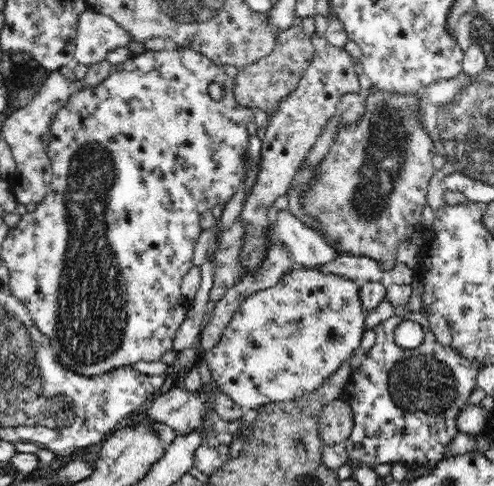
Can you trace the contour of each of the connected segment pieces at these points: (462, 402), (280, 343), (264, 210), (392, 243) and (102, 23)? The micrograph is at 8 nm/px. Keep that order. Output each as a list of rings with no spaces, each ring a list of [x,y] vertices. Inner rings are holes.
[[[407,312],[404,316],[394,315],[374,328],[376,343],[365,355],[360,366],[351,372],[341,399],[344,400],[353,415],[353,429],[343,442],[350,460],[360,460],[367,465],[403,463],[404,465],[424,468],[432,466],[448,452],[450,442],[458,434],[456,416],[469,406],[472,392],[477,389],[478,370],[470,361],[458,356],[454,348],[444,348],[435,341],[426,317],[421,312]],[[406,320],[413,320],[422,326],[424,341],[418,348],[406,349],[394,343],[394,330]]]
[[[310,268],[292,269],[280,278],[276,286],[246,298],[227,322],[217,346],[201,350],[201,358],[208,362],[218,389],[243,410],[255,410],[270,402],[298,399],[322,386],[349,362],[367,330],[364,323],[366,313],[361,288],[352,279]]]
[[[313,34],[311,39],[314,52],[306,73],[301,76],[297,88],[286,96],[277,106],[276,112],[269,116],[264,138],[261,139],[258,174],[239,217],[243,226],[243,242],[238,254],[242,271],[240,283],[262,270],[266,260],[269,240],[273,237],[272,224],[268,220],[271,204],[279,196],[286,195],[294,175],[309,149],[318,140],[324,125],[331,116],[336,115],[340,98],[348,92],[360,92],[358,75],[354,70],[356,64],[348,51],[332,46],[324,36]]]
[[[371,87],[365,97],[368,110],[356,121],[337,132],[328,154],[314,170],[312,184],[307,184],[300,197],[300,204],[310,216],[321,224],[326,243],[336,252],[354,256],[372,257],[380,262],[384,271],[390,271],[397,261],[400,243],[408,240],[422,218],[422,209],[427,205],[426,195],[430,178],[434,176],[432,158],[438,154],[434,143],[415,118],[417,95],[383,93]]]
[[[89,10],[79,14],[74,63],[93,65],[106,60],[108,52],[126,47],[132,37],[120,23],[106,14]]]

